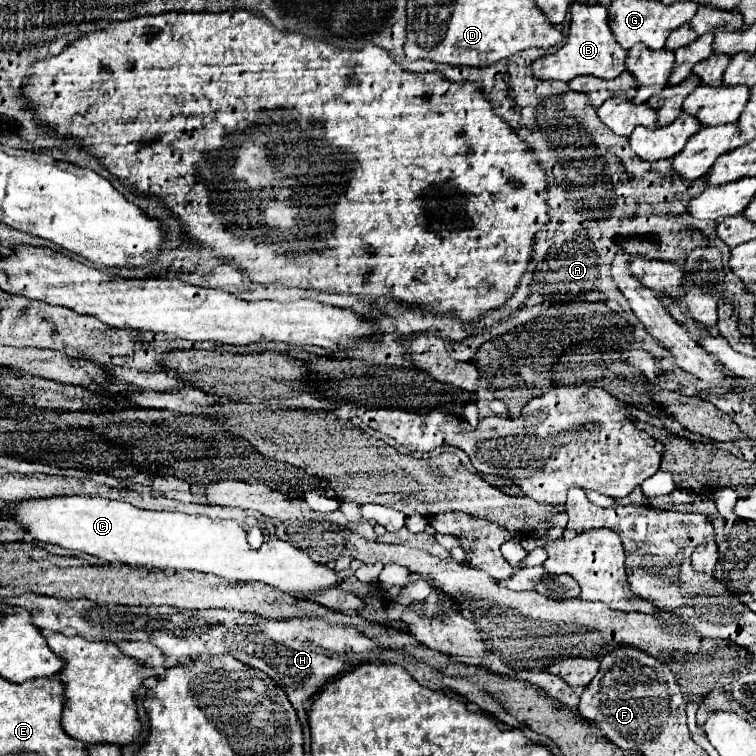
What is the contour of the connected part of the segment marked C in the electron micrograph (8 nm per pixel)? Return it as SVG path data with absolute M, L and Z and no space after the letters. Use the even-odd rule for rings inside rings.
M101 497L23 501L19 505L7 505L7 511L13 519L23 523L31 539L97 555L105 563L123 563L159 571L189 569L211 573L227 581L259 581L289 595L327 591L339 587L341 581L335 569L315 563L305 551L277 535L265 535L265 543L259 549L251 549L247 543L247 531L239 523L227 519L185 515L177 511L147 511L125 501L109 501Z

